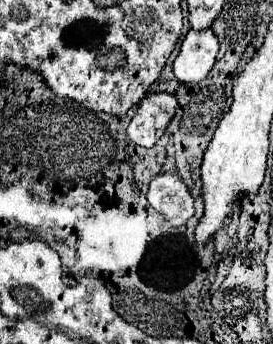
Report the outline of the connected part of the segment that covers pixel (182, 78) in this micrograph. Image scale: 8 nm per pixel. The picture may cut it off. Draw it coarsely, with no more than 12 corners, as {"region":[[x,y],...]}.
{"region":[[190,30],[174,60],[180,84],[202,82],[214,66],[218,38]]}

